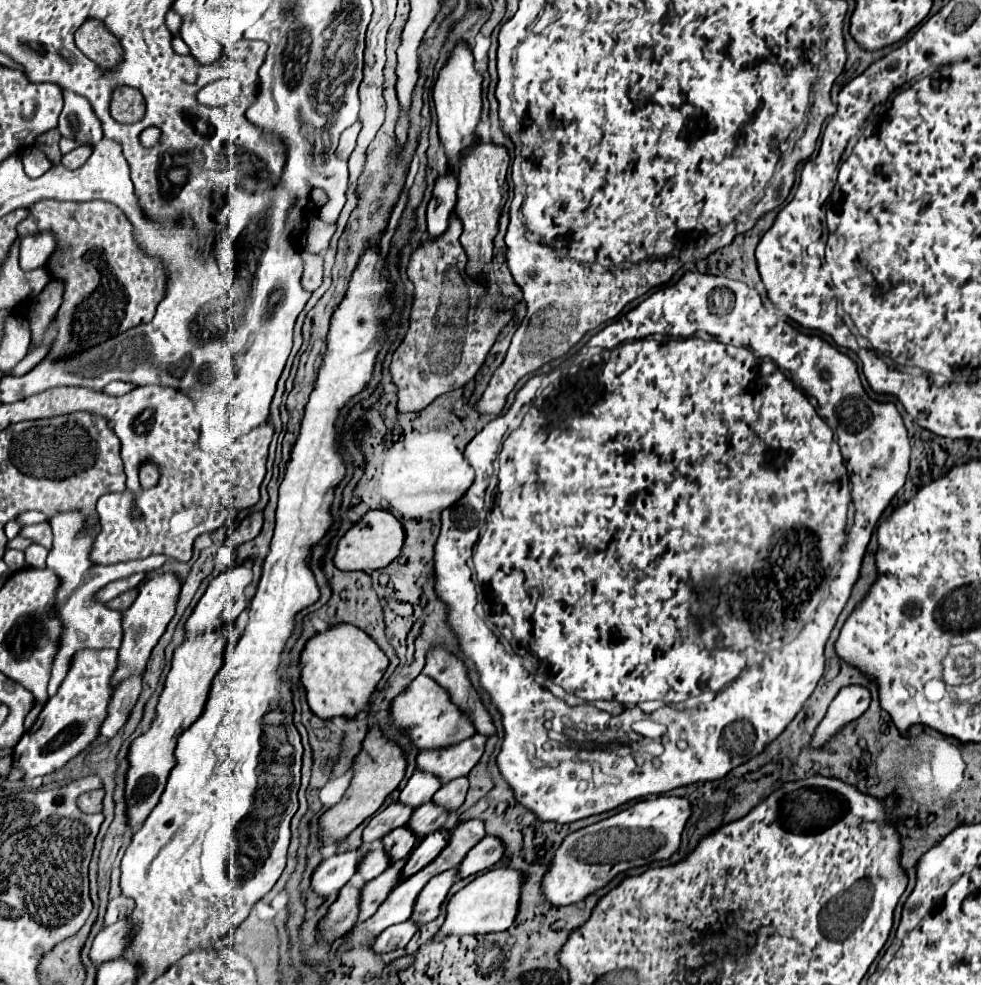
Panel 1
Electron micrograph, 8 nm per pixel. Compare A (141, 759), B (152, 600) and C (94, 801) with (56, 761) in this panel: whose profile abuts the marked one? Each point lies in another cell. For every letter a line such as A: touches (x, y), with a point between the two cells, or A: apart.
A: apart
B: touches (113, 671)
C: apart

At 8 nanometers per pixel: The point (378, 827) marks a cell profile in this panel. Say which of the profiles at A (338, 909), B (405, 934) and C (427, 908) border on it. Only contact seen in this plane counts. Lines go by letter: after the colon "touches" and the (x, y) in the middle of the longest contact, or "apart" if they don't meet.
A: apart
B: apart
C: apart

